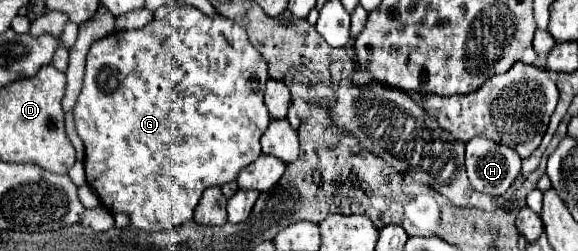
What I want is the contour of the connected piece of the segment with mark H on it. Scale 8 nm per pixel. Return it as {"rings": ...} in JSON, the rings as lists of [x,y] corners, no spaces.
{"rings":[[[486,136],[466,142],[466,172],[470,184],[478,192],[500,196],[520,174],[520,156]]]}

